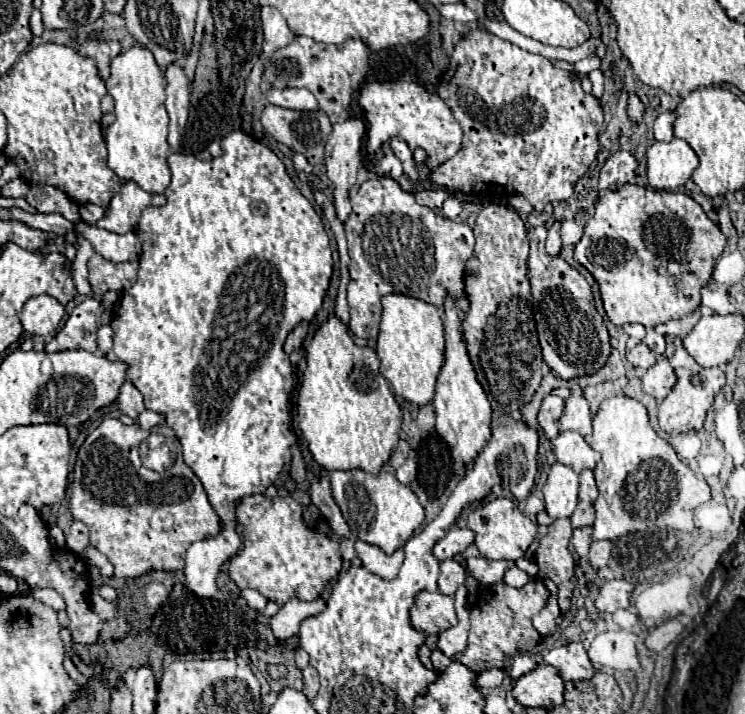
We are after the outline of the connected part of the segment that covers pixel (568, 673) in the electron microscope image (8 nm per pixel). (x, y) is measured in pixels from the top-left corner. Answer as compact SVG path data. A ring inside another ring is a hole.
M569 642L563 646L557 646L553 650L549 650L543 656L545 664L551 664L557 668L559 676L565 682L573 682L573 680L585 680L591 678L595 674L587 650L583 648L581 642Z

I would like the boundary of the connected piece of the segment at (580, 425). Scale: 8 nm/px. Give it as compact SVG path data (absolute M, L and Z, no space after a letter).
M579 384L571 386L571 396L565 400L563 416L559 418L561 430L575 430L581 436L591 434L591 410Z

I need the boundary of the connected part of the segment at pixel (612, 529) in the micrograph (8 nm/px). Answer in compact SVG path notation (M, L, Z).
M623 394L603 400L593 416L591 448L601 454L601 462L593 470L599 498L593 504L595 524L591 540L613 542L631 532L657 528L693 530L693 510L711 498L709 486L655 434L643 404Z

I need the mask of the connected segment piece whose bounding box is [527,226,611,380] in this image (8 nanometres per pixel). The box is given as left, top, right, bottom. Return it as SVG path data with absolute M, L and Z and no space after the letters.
M537 226L529 232L531 252L529 252L529 282L533 290L533 314L539 332L539 344L543 350L543 360L557 374L557 378L571 380L583 374L597 372L607 356L611 354L609 334L603 318L593 306L593 296L587 280L563 258L551 258L545 252L545 226Z

